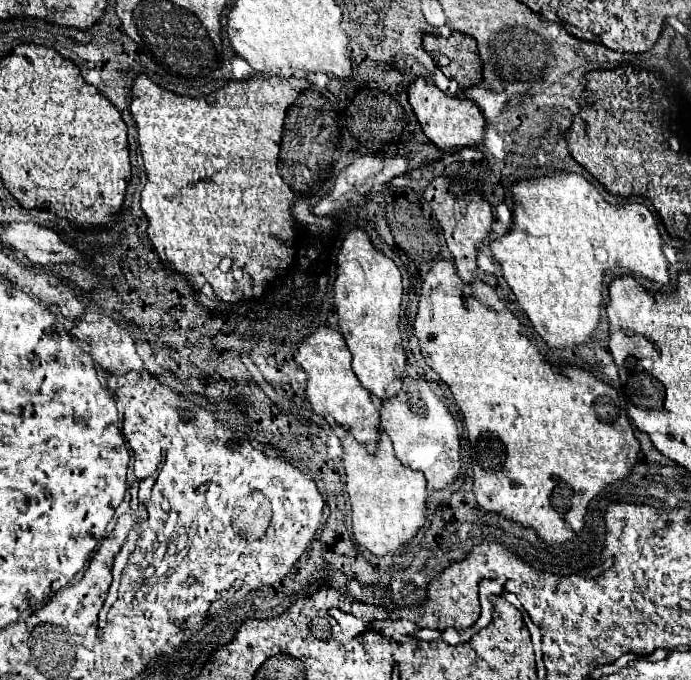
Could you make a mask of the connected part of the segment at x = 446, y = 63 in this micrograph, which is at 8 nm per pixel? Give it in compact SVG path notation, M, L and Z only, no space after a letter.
M451 33L449 37L425 35L423 47L433 55L435 65L443 75L455 79L461 89L471 89L483 81L483 63L477 43L463 33Z

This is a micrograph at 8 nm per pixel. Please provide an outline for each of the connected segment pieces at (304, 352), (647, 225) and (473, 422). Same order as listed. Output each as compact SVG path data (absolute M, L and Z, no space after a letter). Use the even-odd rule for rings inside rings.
M319 327L319 331L315 331L311 337L307 337L299 345L295 361L305 369L309 377L307 379L307 401L311 403L313 413L347 429L373 455L377 451L379 429L381 429L379 411L375 409L371 395L365 393L365 389L361 389L361 383L357 381L351 369L351 353L345 345L343 335L339 331L333 331L331 327Z
M557 173L549 177L519 181L513 185L513 193L513 227L505 237L491 241L491 253L499 259L503 277L531 319L533 329L545 339L551 351L561 351L565 347L591 341L601 319L603 277L607 271L621 267L641 279L659 285L669 283L657 221L643 203L613 207L601 197L593 183L575 173ZM599 249L605 251L603 259L597 257Z
M435 177L425 189L425 199L443 229L455 265L453 261L435 261L433 271L427 273L423 281L413 327L425 363L449 387L463 415L473 457L473 493L477 503L489 513L531 527L547 545L573 541L583 531L589 501L599 495L605 485L625 479L637 463L641 449L639 441L633 437L627 411L621 407L617 391L599 381L593 373L575 369L575 377L561 377L561 373L553 371L523 335L519 319L507 311L497 293L483 281L473 281L477 249L489 237L493 223L491 205L483 195L475 189L463 191L463 187L457 187L457 181Z

